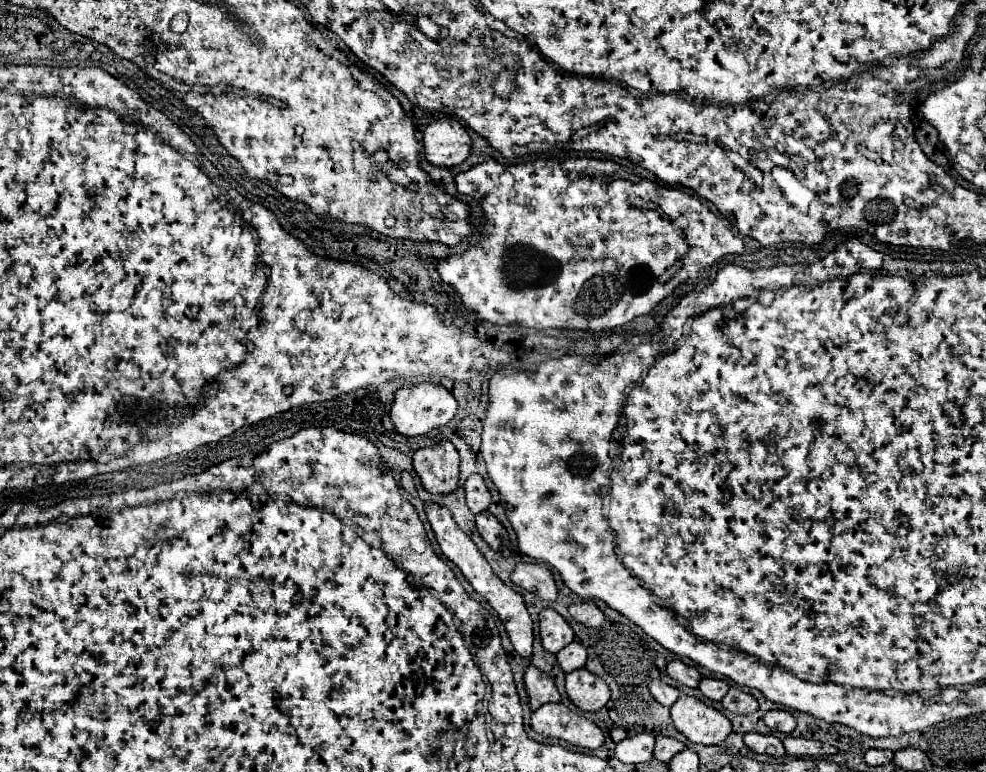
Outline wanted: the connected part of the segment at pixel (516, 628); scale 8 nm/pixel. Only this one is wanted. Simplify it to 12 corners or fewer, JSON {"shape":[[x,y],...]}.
{"shape":[[424,504],[442,554],[498,612],[516,654],[532,658],[524,598],[494,576],[448,508]]}

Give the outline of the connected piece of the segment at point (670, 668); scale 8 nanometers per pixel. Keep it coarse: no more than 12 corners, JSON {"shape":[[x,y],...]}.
{"shape":[[672,660],[666,672],[672,680],[696,688],[700,672],[680,660]]}

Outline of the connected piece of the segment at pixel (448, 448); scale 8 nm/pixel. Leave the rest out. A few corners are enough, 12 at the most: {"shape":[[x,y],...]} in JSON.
{"shape":[[452,442],[420,448],[414,470],[430,494],[458,488]]}

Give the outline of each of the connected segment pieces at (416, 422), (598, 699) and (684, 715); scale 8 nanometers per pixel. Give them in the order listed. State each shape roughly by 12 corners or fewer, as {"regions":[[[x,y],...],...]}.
{"regions":[[[444,386],[400,388],[392,422],[402,436],[446,426],[458,410]],[[586,668],[566,674],[566,692],[584,712],[610,698],[606,682]],[[682,694],[670,708],[676,730],[694,744],[722,744],[732,724]]]}

